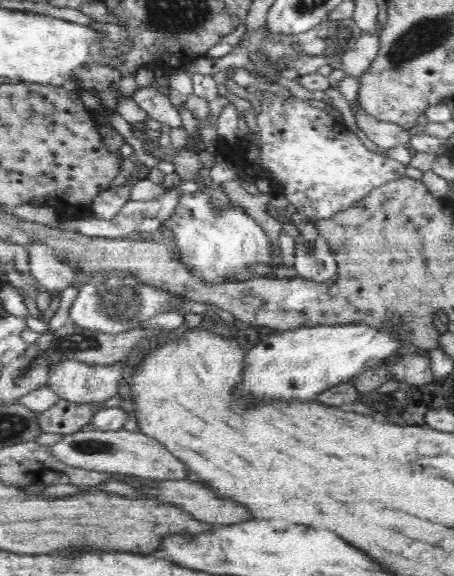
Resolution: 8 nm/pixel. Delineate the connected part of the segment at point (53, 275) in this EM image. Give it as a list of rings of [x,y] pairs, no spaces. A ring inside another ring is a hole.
[[[39,241],[26,244],[29,274],[36,278],[43,290],[57,290],[62,293],[70,284],[77,284],[84,290],[92,276],[86,272],[76,273],[71,265],[59,260],[50,247],[43,246]]]

